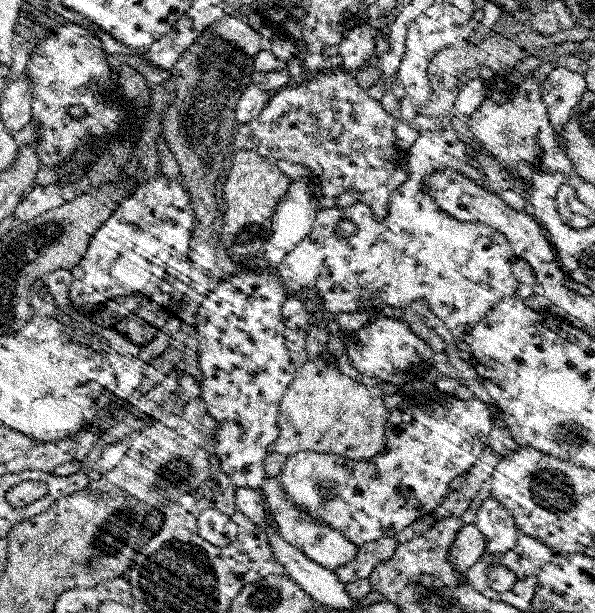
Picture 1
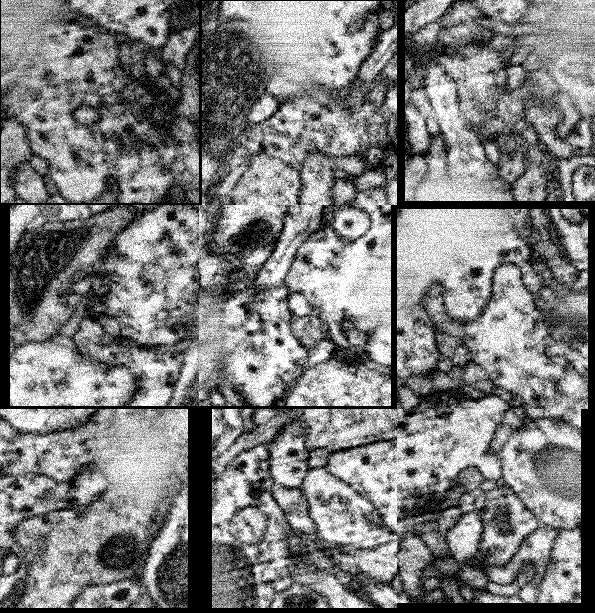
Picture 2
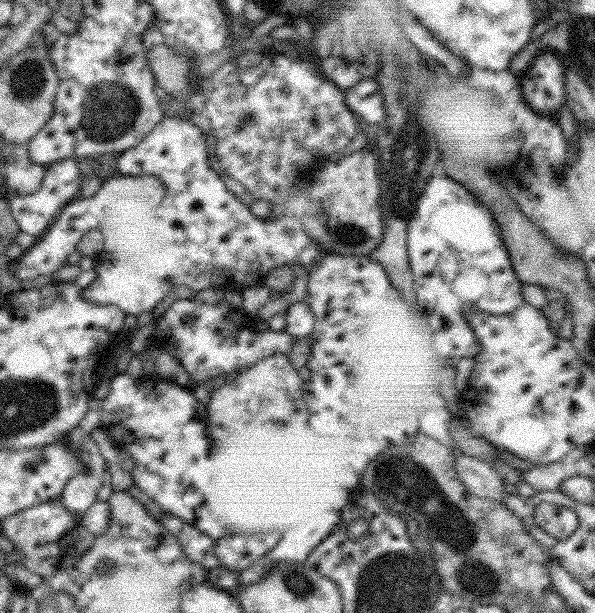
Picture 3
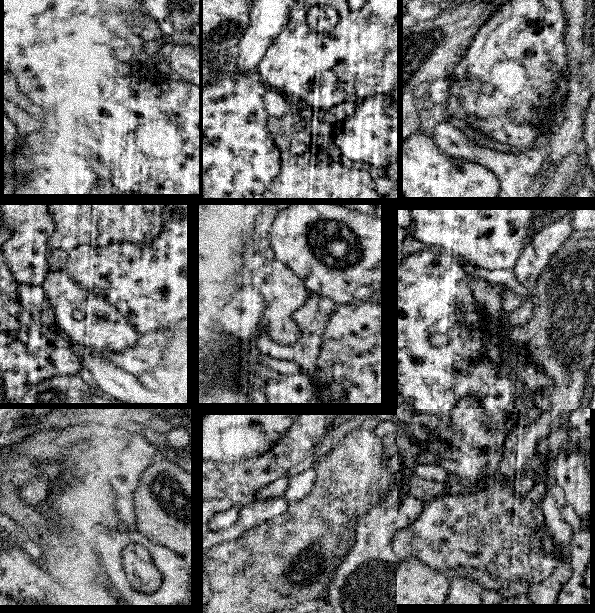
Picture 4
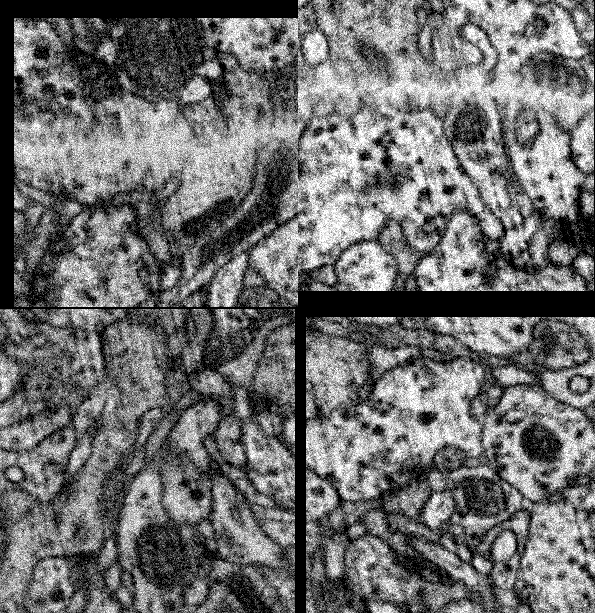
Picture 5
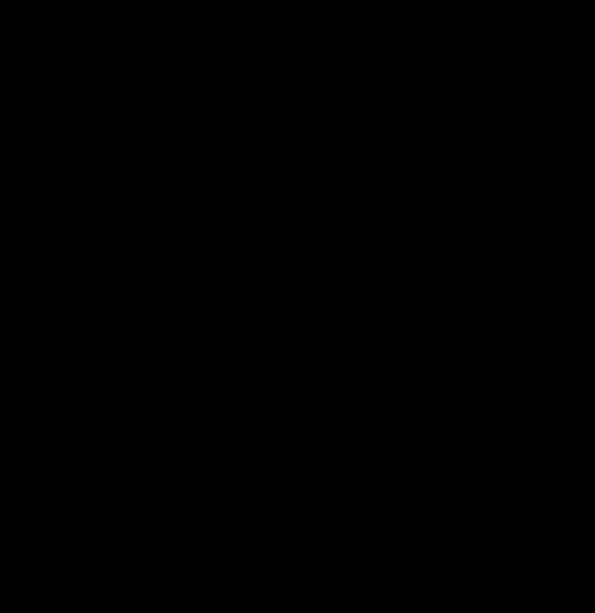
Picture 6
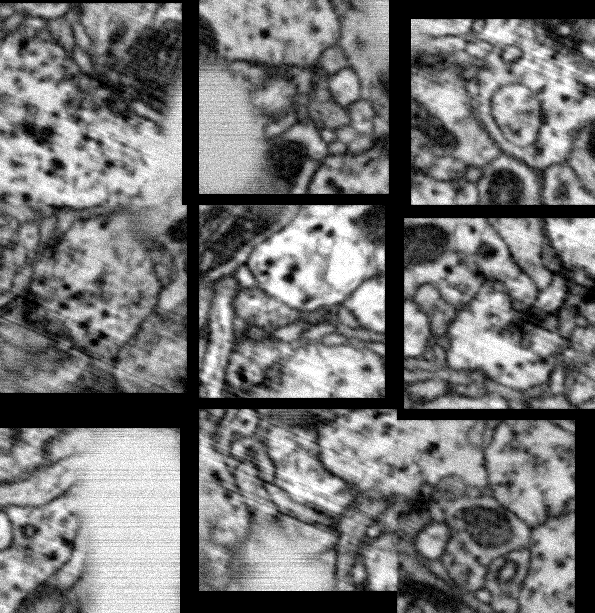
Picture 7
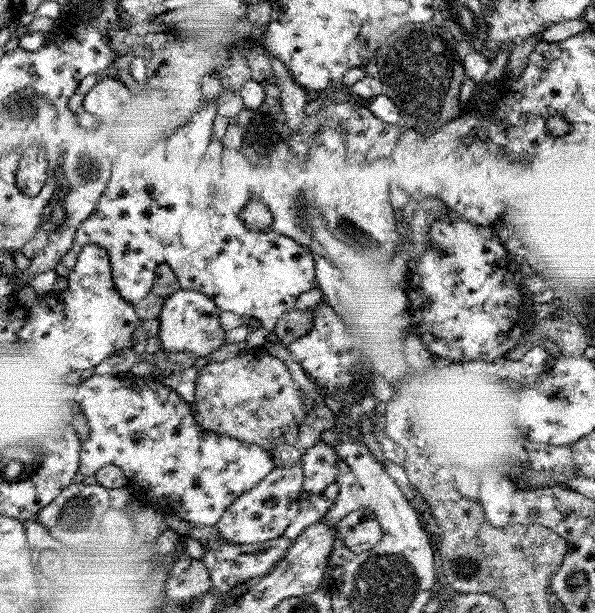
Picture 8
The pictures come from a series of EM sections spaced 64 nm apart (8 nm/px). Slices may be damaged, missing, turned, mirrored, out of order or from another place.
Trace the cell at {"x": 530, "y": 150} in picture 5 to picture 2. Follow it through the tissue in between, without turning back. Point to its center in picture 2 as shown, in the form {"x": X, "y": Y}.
{"x": 583, "y": 242}

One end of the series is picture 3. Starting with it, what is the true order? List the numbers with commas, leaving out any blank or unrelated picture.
3, 1, 4, 2, 8, 5, 7

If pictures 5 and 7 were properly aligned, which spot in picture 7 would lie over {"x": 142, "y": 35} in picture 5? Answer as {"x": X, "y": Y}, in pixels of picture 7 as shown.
{"x": 149, "y": 58}

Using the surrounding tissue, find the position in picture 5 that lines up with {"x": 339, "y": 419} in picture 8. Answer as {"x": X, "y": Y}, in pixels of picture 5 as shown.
{"x": 211, "y": 386}

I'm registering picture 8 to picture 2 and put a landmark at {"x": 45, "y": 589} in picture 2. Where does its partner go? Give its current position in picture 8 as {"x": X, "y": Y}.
{"x": 533, "y": 604}

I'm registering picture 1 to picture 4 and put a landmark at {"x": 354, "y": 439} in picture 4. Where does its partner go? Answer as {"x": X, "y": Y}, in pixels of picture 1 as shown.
{"x": 163, "y": 420}

